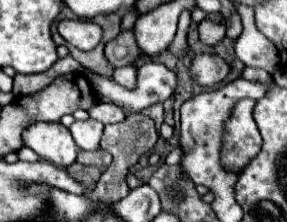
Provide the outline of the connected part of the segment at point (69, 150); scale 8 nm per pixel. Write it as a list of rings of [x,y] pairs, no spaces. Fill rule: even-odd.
[[[32,124],[22,134],[24,146],[32,148],[42,160],[48,160],[56,166],[68,168],[76,162],[78,146],[68,134],[64,124]]]

